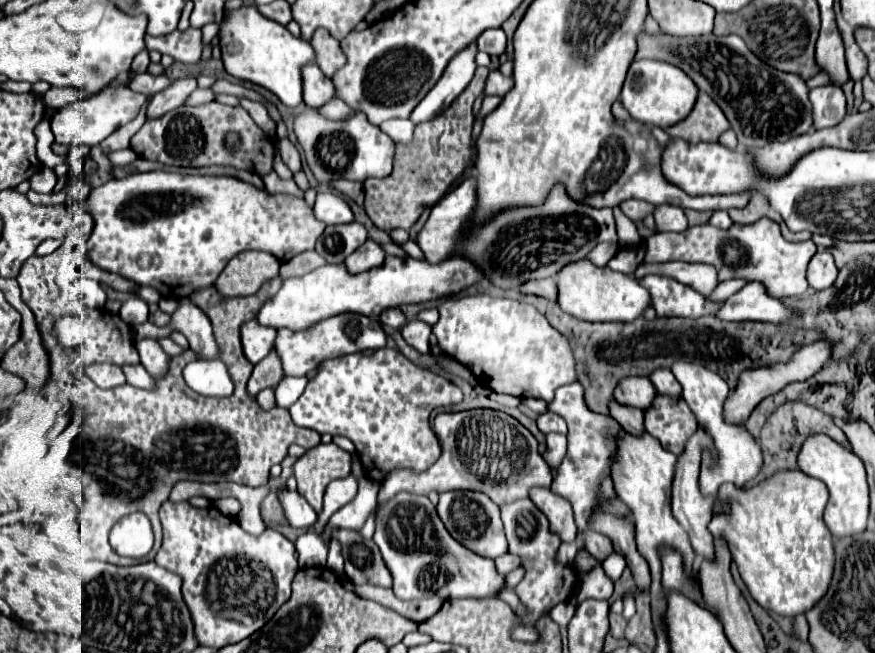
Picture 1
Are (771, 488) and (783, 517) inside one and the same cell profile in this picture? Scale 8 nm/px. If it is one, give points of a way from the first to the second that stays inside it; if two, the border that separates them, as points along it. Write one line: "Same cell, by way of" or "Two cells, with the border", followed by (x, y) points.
Same cell, by way of (770, 504)

